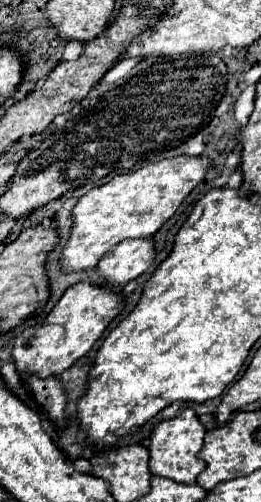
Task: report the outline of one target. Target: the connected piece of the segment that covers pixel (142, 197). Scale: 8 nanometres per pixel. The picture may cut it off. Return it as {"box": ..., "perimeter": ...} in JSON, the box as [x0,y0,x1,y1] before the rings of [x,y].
{"box":[61,156,211,272],"perimeter":[[[175,156],[175,158],[155,162],[155,164],[147,164],[135,172],[129,172],[129,174],[119,174],[119,176],[111,178],[107,184],[97,186],[91,192],[87,192],[73,208],[75,226],[73,226],[73,232],[71,232],[67,246],[63,248],[63,258],[61,258],[63,270],[71,272],[71,270],[95,268],[97,262],[101,260],[101,256],[105,252],[109,252],[121,240],[125,240],[125,238],[151,238],[177,212],[177,208],[189,196],[189,192],[205,178],[209,166],[211,166],[211,160],[205,156]]]}

